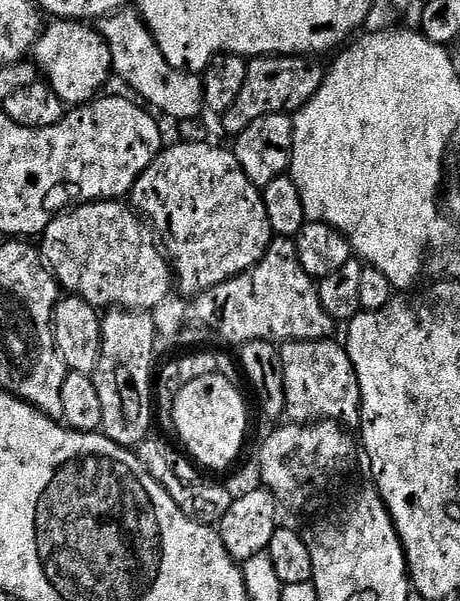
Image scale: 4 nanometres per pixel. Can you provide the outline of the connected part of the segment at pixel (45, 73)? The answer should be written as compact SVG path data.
M55 19L45 25L32 53L33 63L51 91L66 106L85 106L103 91L106 79L111 79L110 51L105 40L93 27L82 22Z

